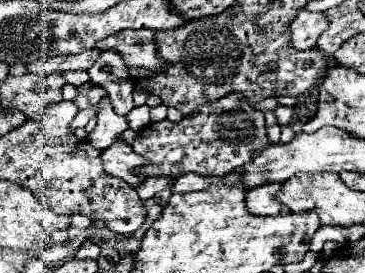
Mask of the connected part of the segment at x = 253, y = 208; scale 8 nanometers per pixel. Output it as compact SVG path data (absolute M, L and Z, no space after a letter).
M262 185L258 189L248 191L246 195L246 207L252 215L270 217L270 215L288 215L290 209L276 201L274 193L280 189L280 185Z

